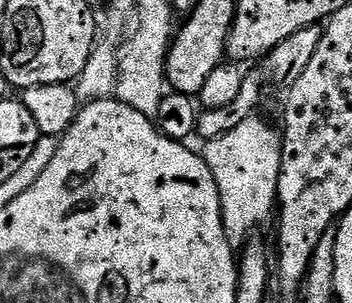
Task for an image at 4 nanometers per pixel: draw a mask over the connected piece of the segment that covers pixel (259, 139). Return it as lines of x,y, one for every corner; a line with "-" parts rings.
261,114
249,116
235,130
227,130
218,140
212,141
211,163
222,185
223,211
230,221
241,228
253,228
269,215
274,215
279,204
277,191
281,185
281,158
283,136

